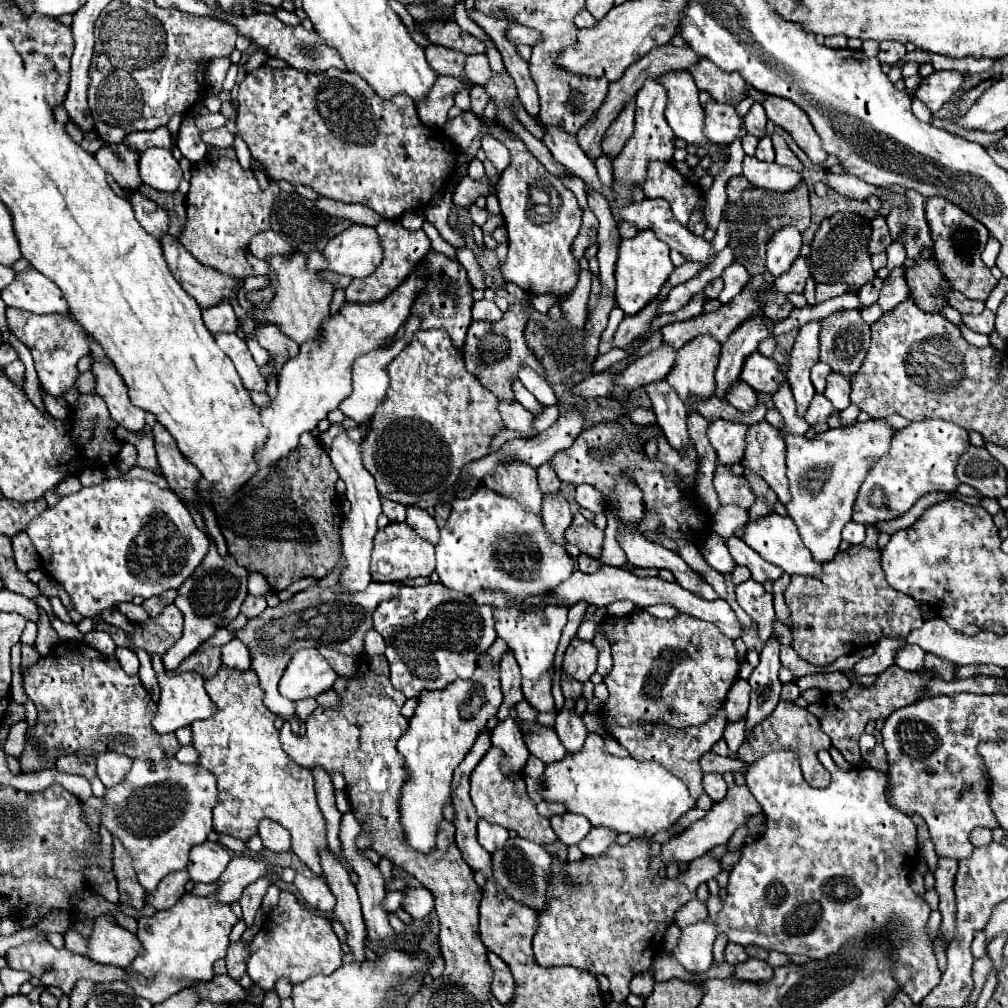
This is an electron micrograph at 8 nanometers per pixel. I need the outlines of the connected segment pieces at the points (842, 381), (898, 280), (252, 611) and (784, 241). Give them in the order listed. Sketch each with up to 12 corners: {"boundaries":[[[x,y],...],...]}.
{"boundaries":[[[830,372],[824,396],[834,410],[850,406],[850,384],[836,372]],[[904,266],[884,280],[878,298],[882,312],[892,312],[906,298]],[[248,594],[242,614],[256,618],[266,608],[264,596]],[[782,226],[768,240],[766,266],[774,278],[800,256],[802,234]]]}

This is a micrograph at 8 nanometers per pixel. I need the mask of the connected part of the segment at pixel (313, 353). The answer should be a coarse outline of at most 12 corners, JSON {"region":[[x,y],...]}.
{"region":[[414,270],[374,304],[344,304],[300,346],[260,408],[268,468],[352,392],[356,356],[410,314]]}

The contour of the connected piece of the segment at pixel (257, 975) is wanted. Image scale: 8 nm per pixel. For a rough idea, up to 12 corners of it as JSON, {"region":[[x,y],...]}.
{"region":[[280,894],[250,944],[262,990],[342,964],[330,922]]}

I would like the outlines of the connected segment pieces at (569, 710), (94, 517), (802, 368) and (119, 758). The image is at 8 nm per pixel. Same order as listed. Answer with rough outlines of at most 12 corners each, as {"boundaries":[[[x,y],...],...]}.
{"boundaries":[[[566,700],[558,712],[556,734],[570,754],[580,752],[588,730]],[[108,478],[28,524],[74,610],[180,588],[210,538]],[[820,322],[800,328],[788,368],[798,414],[812,396],[810,368],[820,354]],[[122,754],[96,756],[96,774],[102,784],[118,784],[132,760]]]}

